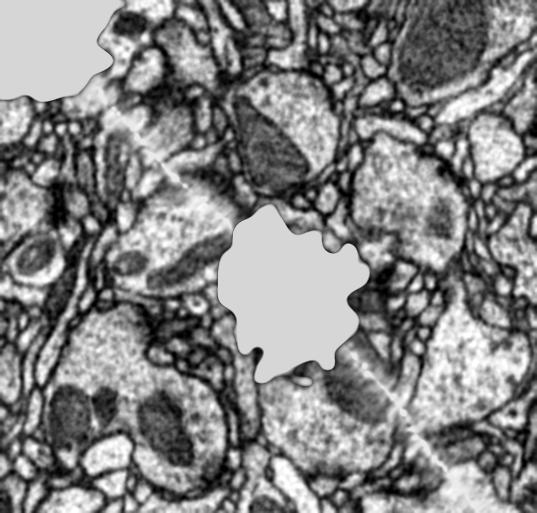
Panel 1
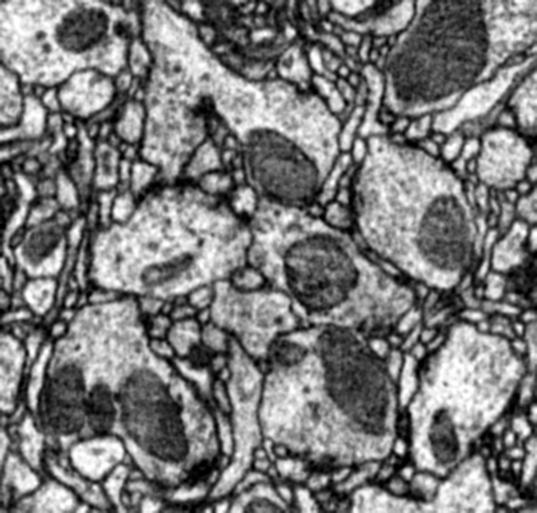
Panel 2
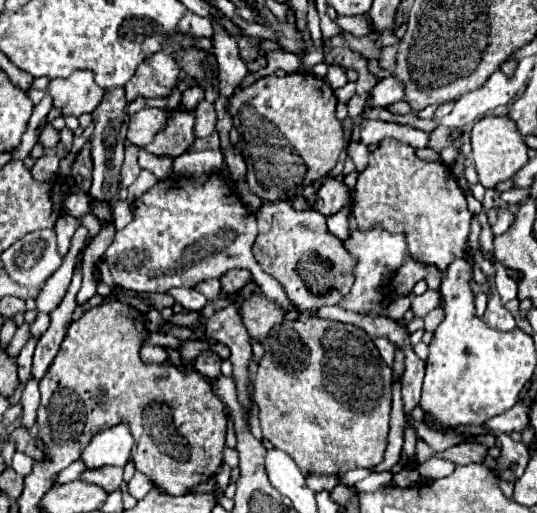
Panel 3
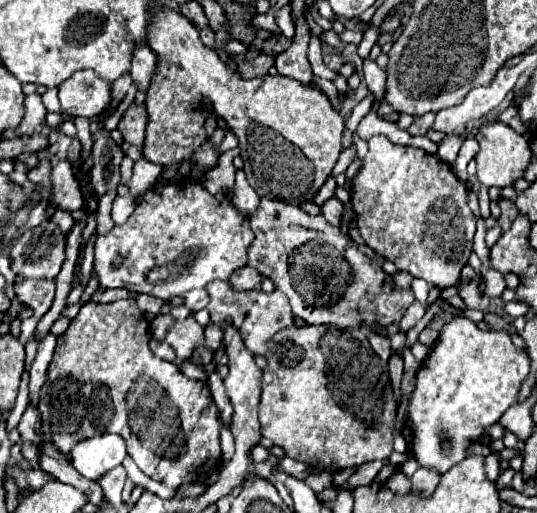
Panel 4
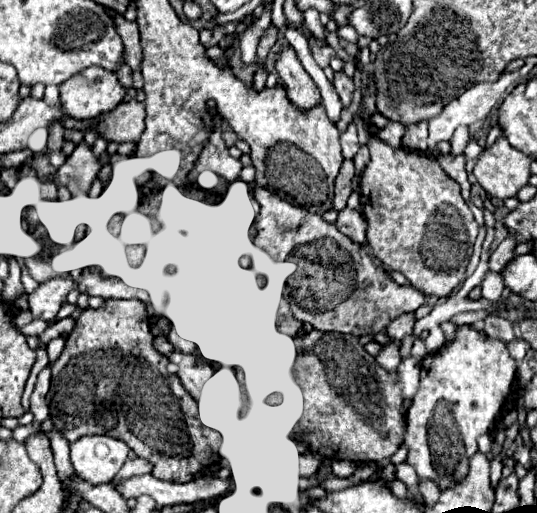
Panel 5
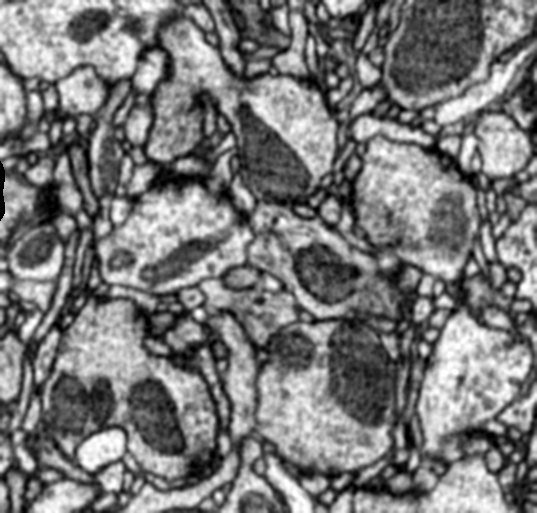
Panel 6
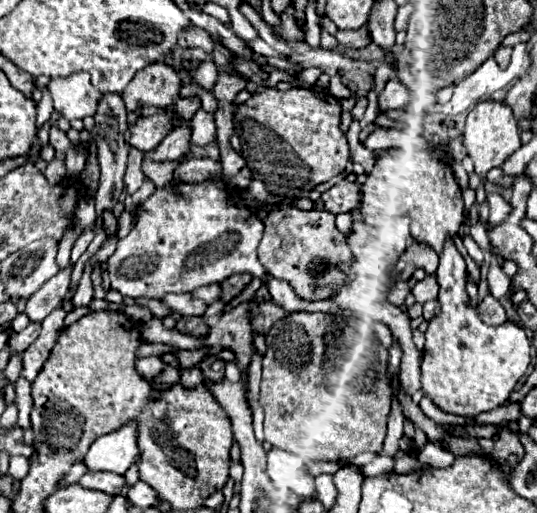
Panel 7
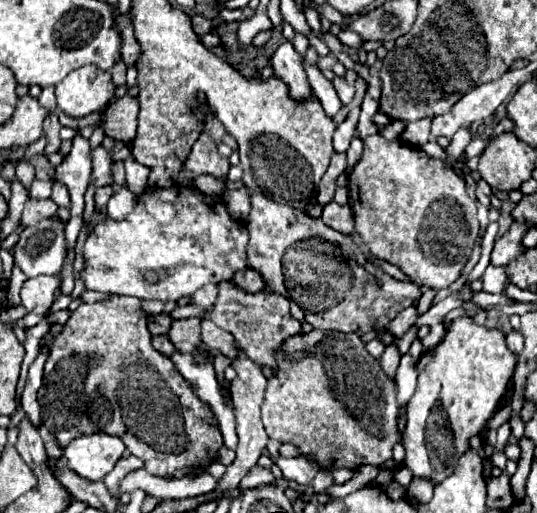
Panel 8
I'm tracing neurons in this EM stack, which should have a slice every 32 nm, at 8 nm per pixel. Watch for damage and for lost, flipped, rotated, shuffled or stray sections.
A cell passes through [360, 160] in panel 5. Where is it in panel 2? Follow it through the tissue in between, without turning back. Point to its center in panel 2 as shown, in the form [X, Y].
[360, 147]

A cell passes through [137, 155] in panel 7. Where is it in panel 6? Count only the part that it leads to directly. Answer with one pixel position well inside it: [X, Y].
[128, 166]

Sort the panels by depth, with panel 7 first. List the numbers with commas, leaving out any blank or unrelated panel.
7, 3, 1, 6, 4, 2, 8, 5

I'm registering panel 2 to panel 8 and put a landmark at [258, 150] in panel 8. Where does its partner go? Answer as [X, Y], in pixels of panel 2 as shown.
[262, 153]

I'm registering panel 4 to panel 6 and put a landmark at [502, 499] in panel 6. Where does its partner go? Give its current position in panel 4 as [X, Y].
[499, 504]

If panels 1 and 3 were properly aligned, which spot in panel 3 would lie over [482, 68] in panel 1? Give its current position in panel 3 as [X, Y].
[485, 72]

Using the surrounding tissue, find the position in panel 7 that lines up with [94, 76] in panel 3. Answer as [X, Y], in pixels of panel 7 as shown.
[92, 78]

